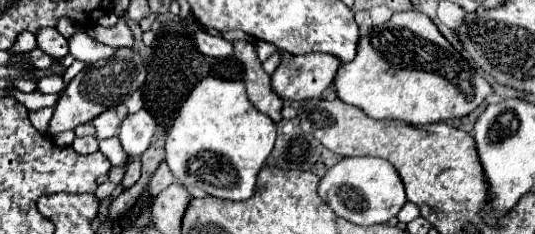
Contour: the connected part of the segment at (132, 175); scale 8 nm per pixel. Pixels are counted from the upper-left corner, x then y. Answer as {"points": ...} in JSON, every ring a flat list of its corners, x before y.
{"points":[[134,159,134,161,128,165,128,171,126,171,124,179,122,179,122,187,124,187,124,189,130,189,130,187,138,181,138,177,140,177,140,161]]}

